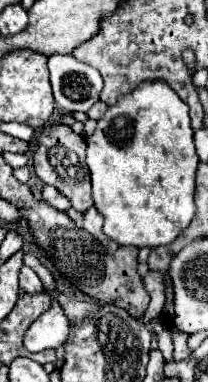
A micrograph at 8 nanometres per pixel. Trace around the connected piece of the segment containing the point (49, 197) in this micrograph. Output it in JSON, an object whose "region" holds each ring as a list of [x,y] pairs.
{"region":[[[49,185],[43,187],[41,197],[43,197],[43,201],[47,201],[49,205],[53,205],[53,207],[59,209],[59,211],[67,211],[67,209],[71,207],[69,201],[63,197],[63,193],[59,193],[57,189],[53,189],[53,187],[49,187]]]}

